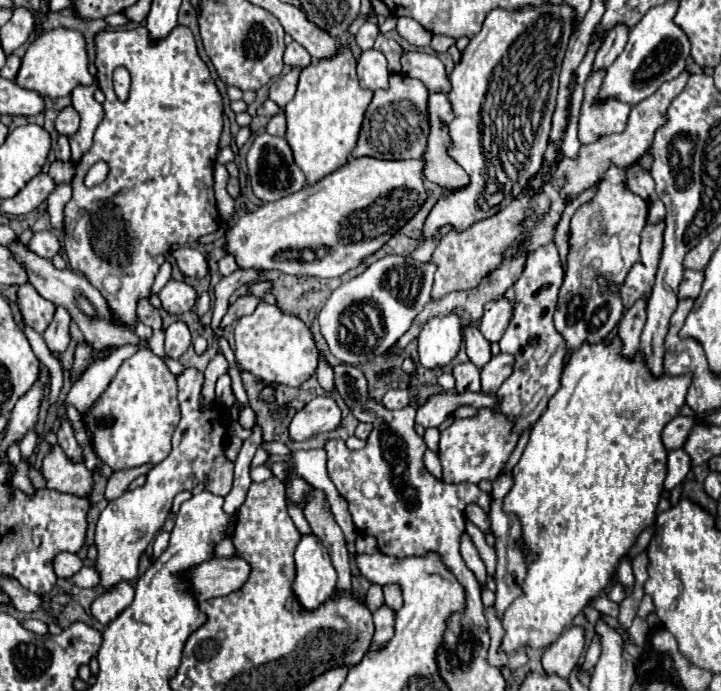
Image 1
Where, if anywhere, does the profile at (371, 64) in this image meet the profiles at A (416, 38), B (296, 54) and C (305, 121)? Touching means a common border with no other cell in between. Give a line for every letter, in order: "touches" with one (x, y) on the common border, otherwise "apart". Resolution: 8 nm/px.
A: apart
B: apart
C: touches (358, 81)

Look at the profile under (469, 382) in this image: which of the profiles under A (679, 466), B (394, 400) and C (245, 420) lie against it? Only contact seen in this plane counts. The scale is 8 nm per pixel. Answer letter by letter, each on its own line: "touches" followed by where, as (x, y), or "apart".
A: apart
B: apart
C: apart

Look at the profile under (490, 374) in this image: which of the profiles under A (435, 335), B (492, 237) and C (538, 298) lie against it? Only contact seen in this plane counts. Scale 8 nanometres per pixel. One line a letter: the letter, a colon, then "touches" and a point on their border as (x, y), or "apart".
A: apart
B: apart
C: touches (512, 369)

